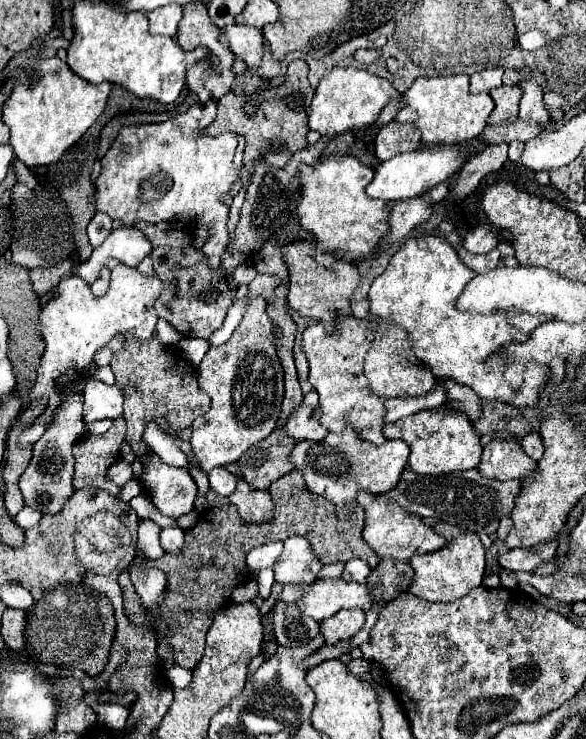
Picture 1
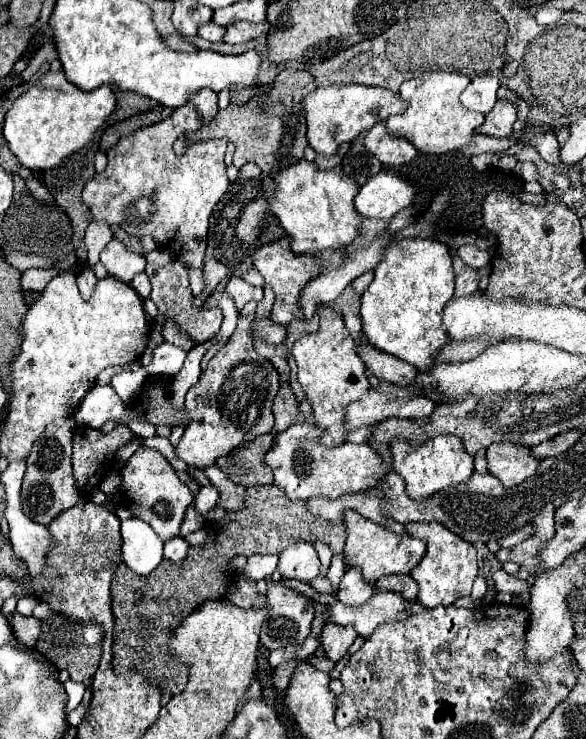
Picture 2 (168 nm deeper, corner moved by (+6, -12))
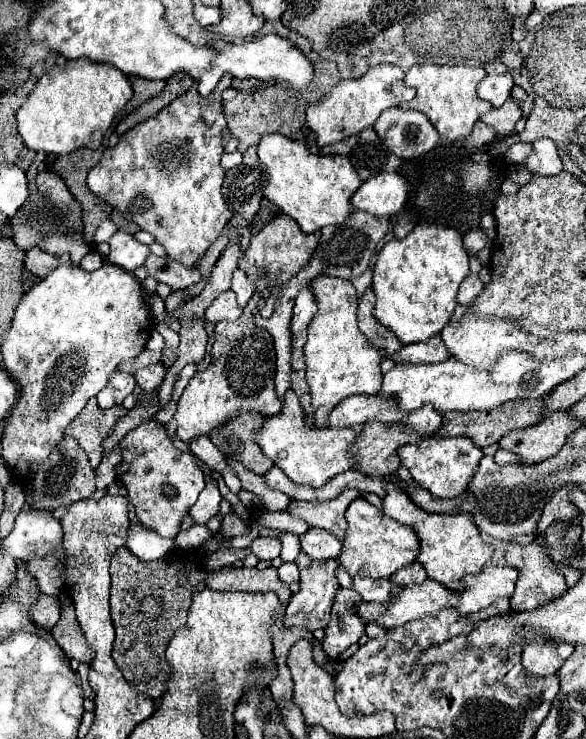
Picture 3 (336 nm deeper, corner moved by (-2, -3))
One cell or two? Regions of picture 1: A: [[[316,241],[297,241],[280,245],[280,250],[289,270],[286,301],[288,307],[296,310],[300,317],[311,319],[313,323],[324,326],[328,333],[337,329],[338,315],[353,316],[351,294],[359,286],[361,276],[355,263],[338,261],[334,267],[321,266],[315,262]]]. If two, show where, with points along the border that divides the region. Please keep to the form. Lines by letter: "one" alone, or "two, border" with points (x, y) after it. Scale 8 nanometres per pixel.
A: one

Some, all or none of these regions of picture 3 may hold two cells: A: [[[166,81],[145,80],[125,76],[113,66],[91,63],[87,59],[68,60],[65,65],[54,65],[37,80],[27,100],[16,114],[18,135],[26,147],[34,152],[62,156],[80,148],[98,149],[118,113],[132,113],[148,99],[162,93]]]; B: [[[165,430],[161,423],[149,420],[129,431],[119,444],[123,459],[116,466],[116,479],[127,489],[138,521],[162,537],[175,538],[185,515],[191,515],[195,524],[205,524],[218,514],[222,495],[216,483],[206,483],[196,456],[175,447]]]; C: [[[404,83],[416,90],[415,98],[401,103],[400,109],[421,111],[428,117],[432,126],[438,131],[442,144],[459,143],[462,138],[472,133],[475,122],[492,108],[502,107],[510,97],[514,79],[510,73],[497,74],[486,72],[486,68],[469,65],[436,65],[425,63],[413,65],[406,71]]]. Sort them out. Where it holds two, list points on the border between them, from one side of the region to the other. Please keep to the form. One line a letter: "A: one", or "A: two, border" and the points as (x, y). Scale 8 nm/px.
A: two, border (128, 76), (127, 78), (133, 93), (125, 103)
B: two, border (206, 483), (190, 507), (188, 514)
C: two, border (486, 72), (476, 85), (475, 92), (492, 107)

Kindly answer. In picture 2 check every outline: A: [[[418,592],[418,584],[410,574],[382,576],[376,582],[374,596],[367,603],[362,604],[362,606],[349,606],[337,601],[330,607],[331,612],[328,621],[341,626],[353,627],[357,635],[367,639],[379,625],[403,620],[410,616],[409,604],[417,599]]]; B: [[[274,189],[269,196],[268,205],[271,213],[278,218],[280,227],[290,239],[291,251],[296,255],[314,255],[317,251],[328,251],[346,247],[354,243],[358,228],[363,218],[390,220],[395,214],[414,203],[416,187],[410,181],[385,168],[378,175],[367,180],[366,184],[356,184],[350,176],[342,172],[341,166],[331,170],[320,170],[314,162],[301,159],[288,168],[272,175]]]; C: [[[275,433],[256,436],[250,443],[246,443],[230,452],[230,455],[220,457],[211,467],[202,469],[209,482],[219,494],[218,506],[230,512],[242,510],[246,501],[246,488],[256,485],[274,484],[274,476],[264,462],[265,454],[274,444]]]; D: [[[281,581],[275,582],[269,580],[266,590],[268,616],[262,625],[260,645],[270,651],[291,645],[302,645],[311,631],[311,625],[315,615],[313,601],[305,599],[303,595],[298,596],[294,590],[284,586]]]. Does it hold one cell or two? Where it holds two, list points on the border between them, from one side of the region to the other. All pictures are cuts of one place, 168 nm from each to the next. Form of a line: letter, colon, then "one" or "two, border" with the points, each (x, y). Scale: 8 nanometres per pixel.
A: two, border (375, 590), (396, 591), (410, 601)
B: two, border (360, 185), (354, 196), (353, 206), (363, 217)
C: two, border (214, 464), (235, 483), (238, 483), (245, 489)
D: one

